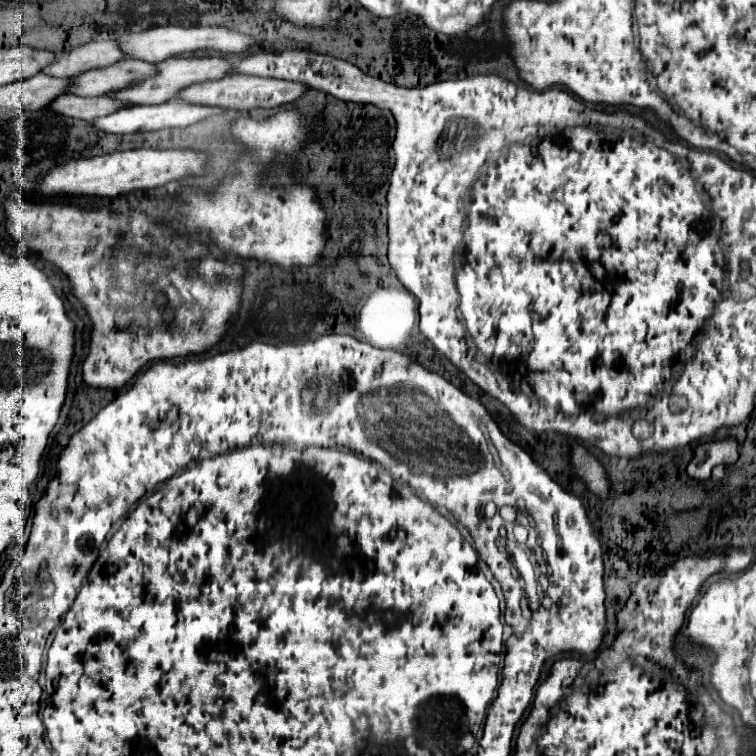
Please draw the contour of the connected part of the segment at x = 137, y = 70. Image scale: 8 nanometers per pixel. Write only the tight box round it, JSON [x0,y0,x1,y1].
[68,59,154,97]

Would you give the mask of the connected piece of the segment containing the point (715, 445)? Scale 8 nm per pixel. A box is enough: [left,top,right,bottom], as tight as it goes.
[686,439,738,481]

